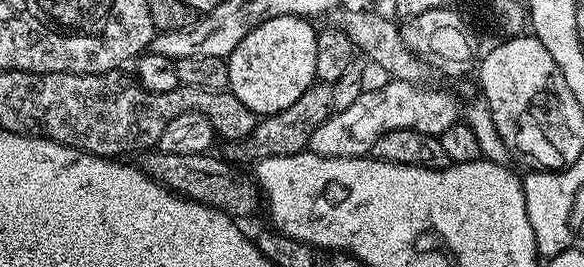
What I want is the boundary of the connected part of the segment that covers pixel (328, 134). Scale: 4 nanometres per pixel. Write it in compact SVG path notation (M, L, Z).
M395 79L384 89L363 91L348 109L334 111L312 133L308 149L320 157L344 157L345 159L361 159L370 155L376 137L384 133L392 133L392 129L414 129L416 133L428 133L439 137L460 119L460 103L442 91L433 91L427 85L405 83Z

